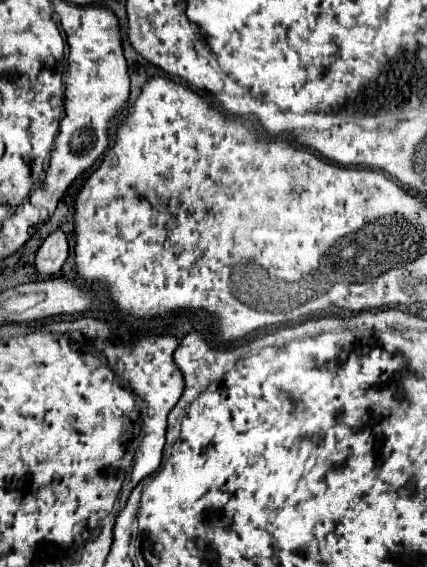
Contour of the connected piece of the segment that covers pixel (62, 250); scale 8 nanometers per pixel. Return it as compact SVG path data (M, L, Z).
M58 228L40 246L36 254L36 270L44 278L48 278L62 268L66 258L68 258L68 240L66 240L66 234Z

